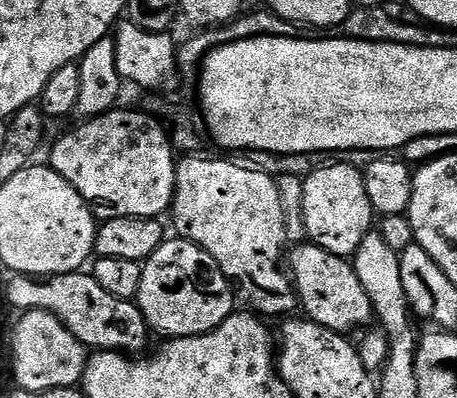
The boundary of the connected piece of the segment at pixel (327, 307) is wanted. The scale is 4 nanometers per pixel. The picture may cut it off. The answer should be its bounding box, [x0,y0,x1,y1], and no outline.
[288,243,375,334]

